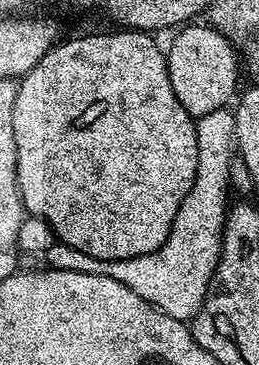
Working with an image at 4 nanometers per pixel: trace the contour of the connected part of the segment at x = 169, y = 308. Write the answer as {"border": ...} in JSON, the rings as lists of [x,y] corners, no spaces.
{"border":[[[224,108],[195,119],[197,176],[193,188],[189,188],[185,200],[181,200],[173,228],[161,248],[129,260],[97,260],[97,256],[77,252],[77,248],[69,248],[69,244],[56,240],[47,250],[46,265],[52,270],[109,276],[125,284],[125,288],[133,288],[141,300],[190,323],[201,308],[215,265],[219,262],[221,235],[229,209],[227,190],[231,186],[231,164],[236,153],[234,118],[234,109]]]}

